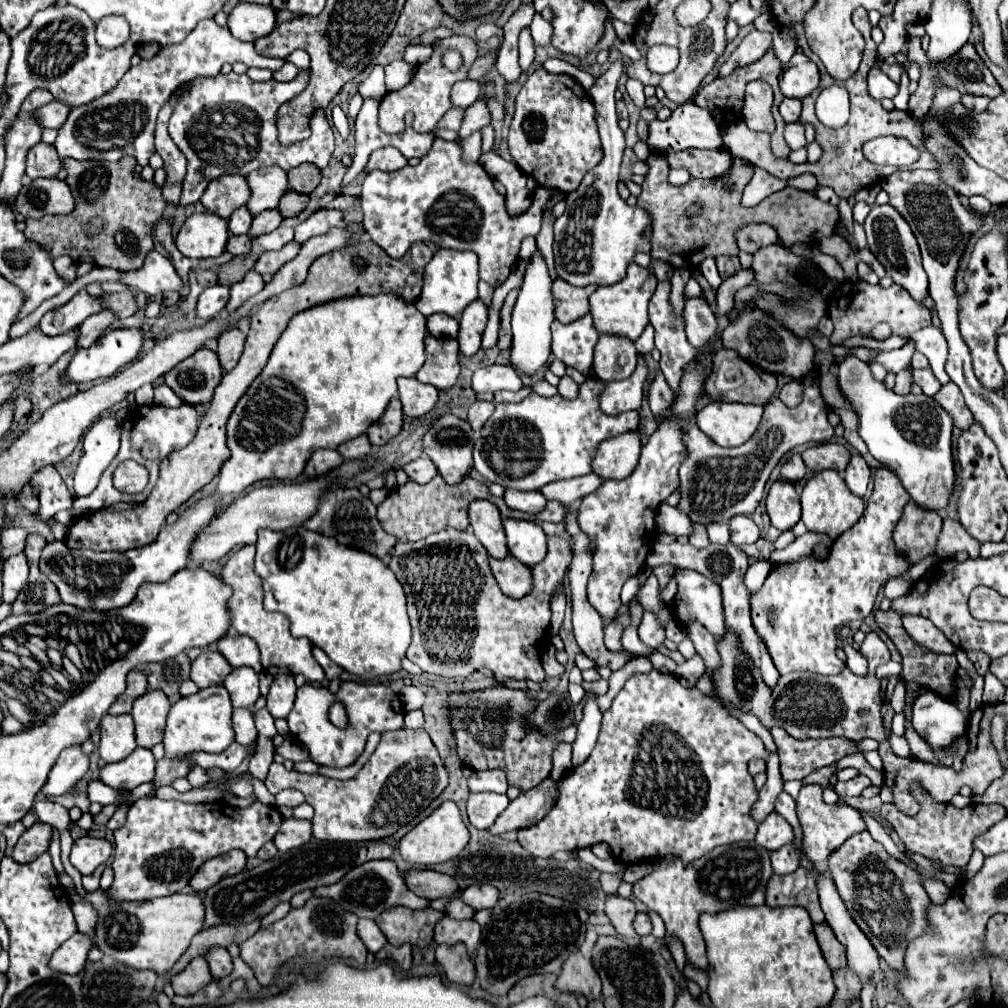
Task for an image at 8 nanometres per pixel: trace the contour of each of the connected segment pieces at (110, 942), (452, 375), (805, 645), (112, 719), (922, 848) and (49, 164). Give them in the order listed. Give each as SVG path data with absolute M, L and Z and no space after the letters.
M79 880L77 892L93 904L93 908L99 914L97 926L95 926L95 940L97 948L121 962L129 964L137 970L155 970L159 976L165 976L169 968L183 956L187 950L191 938L203 930L205 920L205 906L203 896L193 894L175 894L169 898L155 898L149 902L127 902L127 904L115 904L107 898L105 890L97 890L93 894L87 894Z
M425 338L425 364L415 374L419 382L433 384L439 390L455 386L459 376L459 344L453 338Z
M879 468L873 480L873 494L863 516L851 530L843 532L831 544L827 560L805 556L797 562L777 564L771 568L761 590L751 594L749 604L753 628L765 642L781 676L789 672L831 676L845 668L845 662L841 662L835 654L835 630L851 620L867 618L873 612L879 588L887 580L903 576L911 568L911 562L899 554L893 542L893 528L901 518L907 500L909 494L897 474L887 468Z
M129 714L123 716L103 716L101 720L101 742L99 742L99 754L103 762L121 762L125 760L133 750L135 734L133 734L133 720Z
M925 796L921 798L921 810L917 816L909 820L907 826L893 826L893 830L899 834L901 842L907 850L921 854L925 858L941 860L943 866L967 866L971 854L973 854L973 840L975 836L987 832L993 824L997 824L1001 818L1005 818L1005 808L1001 804L989 804L979 810L979 804L969 804L963 810L951 806L951 804L935 804L931 800L925 802Z
M39 142L27 154L27 176L31 180L35 180L35 178L55 178L59 170L61 170L61 160L59 160L53 146Z

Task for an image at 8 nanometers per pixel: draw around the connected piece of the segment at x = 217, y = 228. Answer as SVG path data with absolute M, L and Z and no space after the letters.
M203 212L191 214L185 220L175 238L175 244L183 256L191 260L201 260L221 256L225 252L227 240L229 240L227 220L211 212Z

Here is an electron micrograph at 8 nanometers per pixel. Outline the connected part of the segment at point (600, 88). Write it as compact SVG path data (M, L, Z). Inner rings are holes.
M615 62L587 90L597 110L595 120L601 134L603 160L583 178L577 190L565 196L567 202L565 214L555 222L555 244L553 244L555 268L559 278L567 280L573 286L615 284L625 278L627 266L631 264L637 252L651 250L651 240L647 240L645 236L647 226L651 226L651 216L639 206L629 206L617 192L619 164L625 148L625 138L623 138L623 130L617 124L613 94L621 74L623 74L623 64Z

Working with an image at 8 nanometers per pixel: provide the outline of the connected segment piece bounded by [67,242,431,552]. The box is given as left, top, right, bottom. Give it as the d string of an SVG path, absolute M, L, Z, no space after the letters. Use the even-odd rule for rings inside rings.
M375 242L345 246L343 250L335 250L327 256L321 256L319 260L315 260L315 264L311 264L309 276L301 288L291 288L287 292L281 292L279 296L263 302L255 310L255 314L251 314L251 330L247 334L245 350L243 350L239 364L231 372L223 374L221 384L215 388L211 408L207 410L207 414L203 416L203 420L199 424L195 440L191 444L187 444L185 448L171 452L171 456L167 456L161 462L161 474L159 474L159 480L157 480L153 492L149 494L149 498L143 504L133 506L125 512L117 512L117 510L109 508L109 510L87 514L87 516L79 518L71 526L71 532L67 536L67 546L95 550L95 552L123 552L123 550L139 548L143 544L151 544L151 540L157 538L159 528L163 526L165 518L173 510L181 508L197 490L201 490L205 484L209 484L217 476L221 464L231 456L231 452L227 448L225 424L227 424L235 404L239 402L239 398L251 386L251 380L255 380L259 376L259 372L265 368L267 358L269 358L275 342L279 340L279 336L287 328L291 316L295 316L307 308L325 304L331 300L339 300L339 298L349 298L355 294L377 296L383 292L391 292L405 302L415 302L419 298L421 288L423 288L423 270L429 264L429 260L431 260L431 250L427 244L413 244L411 250L403 258L395 260Z

